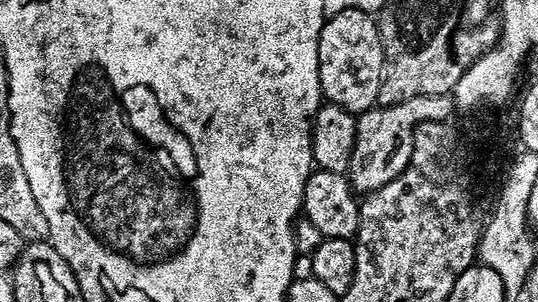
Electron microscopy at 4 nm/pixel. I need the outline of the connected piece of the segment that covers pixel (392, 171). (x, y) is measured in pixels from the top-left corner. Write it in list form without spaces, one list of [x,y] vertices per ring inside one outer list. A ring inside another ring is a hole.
[[[426,96],[410,98],[390,107],[373,107],[359,113],[356,121],[356,143],[354,144],[354,165],[348,170],[349,183],[353,191],[367,194],[393,181],[412,162],[415,137],[420,127],[446,119],[453,112],[453,101],[447,96]]]

